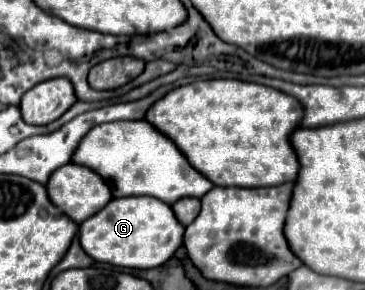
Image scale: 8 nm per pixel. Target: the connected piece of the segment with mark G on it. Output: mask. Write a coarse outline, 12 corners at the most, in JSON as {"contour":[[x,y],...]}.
{"contour":[[155,197],[111,199],[79,225],[89,257],[167,263],[185,227]]}

